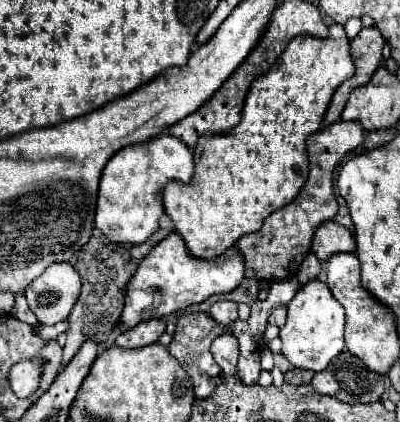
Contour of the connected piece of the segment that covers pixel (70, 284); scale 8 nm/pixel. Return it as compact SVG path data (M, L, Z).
M58 262L58 264L48 266L44 270L44 274L40 278L36 278L30 284L30 288L26 288L24 296L28 298L28 306L34 312L34 316L38 318L38 322L52 326L52 324L58 324L68 318L72 306L76 304L76 300L80 296L80 290L82 290L82 278L80 278L78 270L68 262Z

